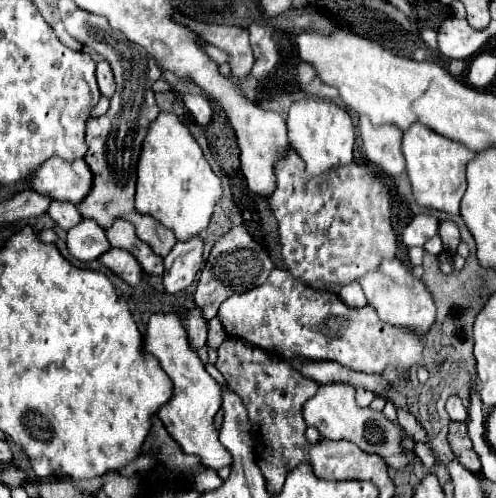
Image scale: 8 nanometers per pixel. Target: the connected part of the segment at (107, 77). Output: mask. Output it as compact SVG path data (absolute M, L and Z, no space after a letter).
M107 61L97 63L97 83L99 83L101 95L111 99L113 93L115 93L115 79L113 79L113 71L111 71Z

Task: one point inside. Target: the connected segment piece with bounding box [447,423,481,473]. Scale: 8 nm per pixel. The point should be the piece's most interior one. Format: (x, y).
(458, 439)

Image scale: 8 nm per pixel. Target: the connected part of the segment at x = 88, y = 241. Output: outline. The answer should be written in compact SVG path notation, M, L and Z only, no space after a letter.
M81 219L75 227L71 227L65 243L69 253L81 261L93 261L111 247L105 231L93 219Z

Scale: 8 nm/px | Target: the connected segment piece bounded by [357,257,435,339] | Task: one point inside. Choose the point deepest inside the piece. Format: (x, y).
(404, 302)

